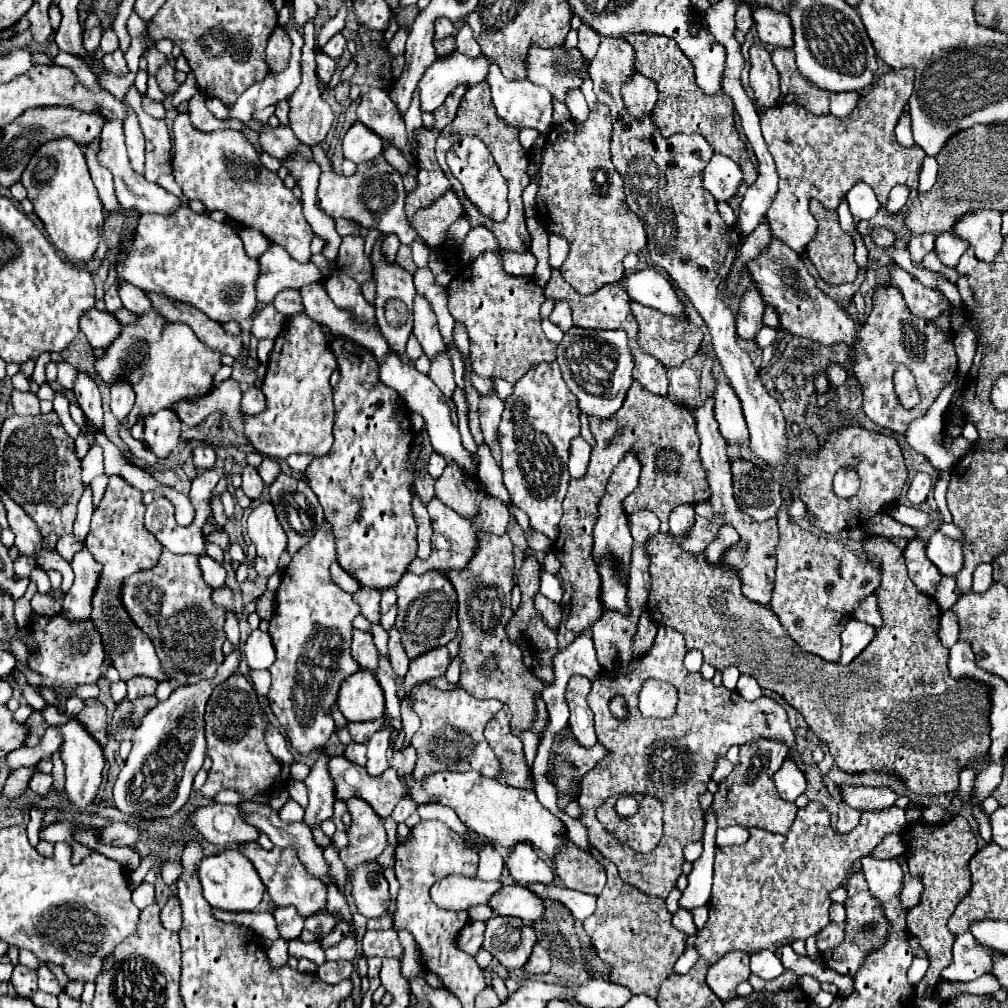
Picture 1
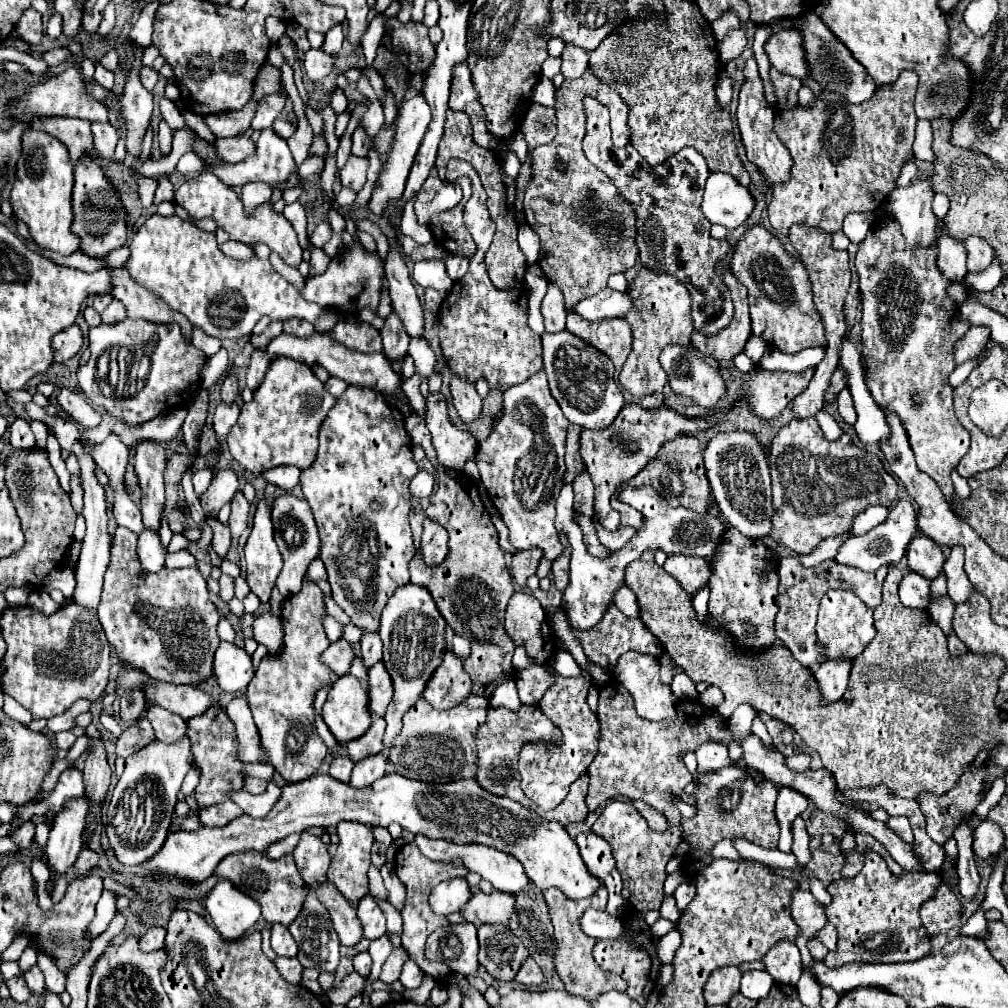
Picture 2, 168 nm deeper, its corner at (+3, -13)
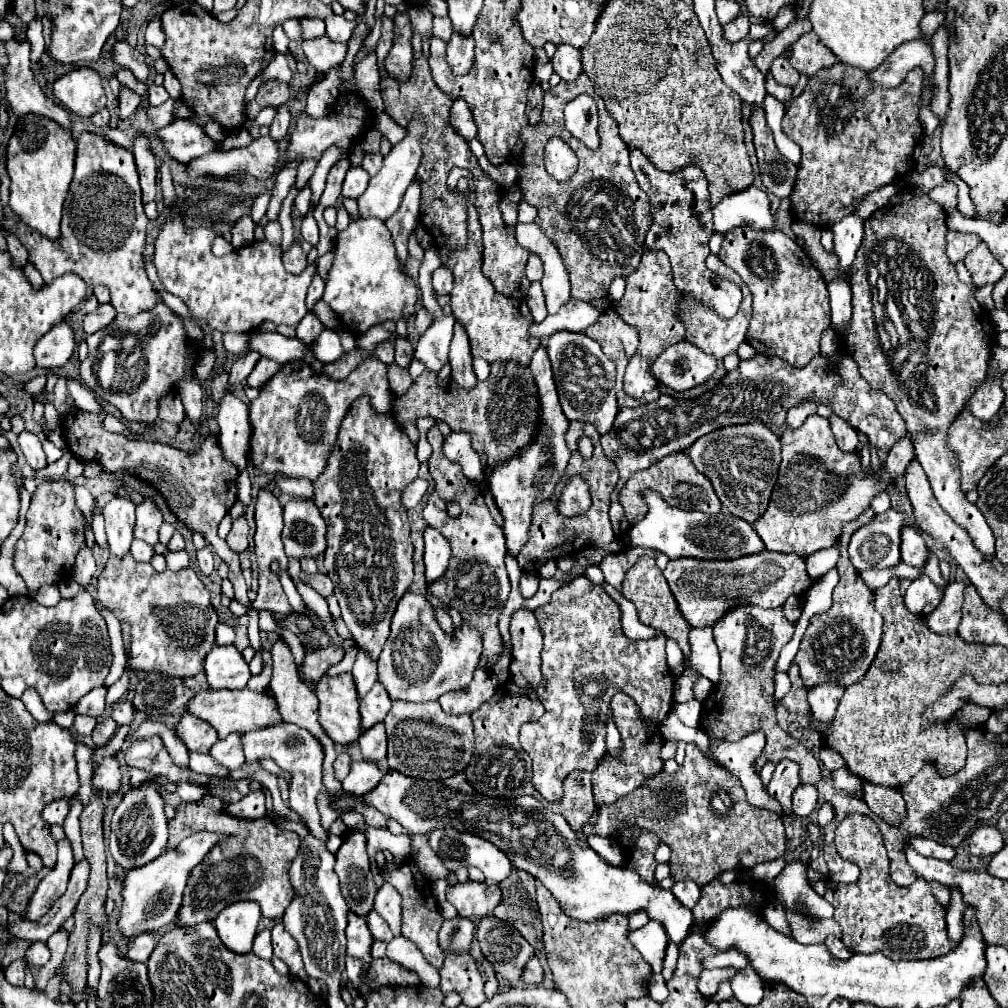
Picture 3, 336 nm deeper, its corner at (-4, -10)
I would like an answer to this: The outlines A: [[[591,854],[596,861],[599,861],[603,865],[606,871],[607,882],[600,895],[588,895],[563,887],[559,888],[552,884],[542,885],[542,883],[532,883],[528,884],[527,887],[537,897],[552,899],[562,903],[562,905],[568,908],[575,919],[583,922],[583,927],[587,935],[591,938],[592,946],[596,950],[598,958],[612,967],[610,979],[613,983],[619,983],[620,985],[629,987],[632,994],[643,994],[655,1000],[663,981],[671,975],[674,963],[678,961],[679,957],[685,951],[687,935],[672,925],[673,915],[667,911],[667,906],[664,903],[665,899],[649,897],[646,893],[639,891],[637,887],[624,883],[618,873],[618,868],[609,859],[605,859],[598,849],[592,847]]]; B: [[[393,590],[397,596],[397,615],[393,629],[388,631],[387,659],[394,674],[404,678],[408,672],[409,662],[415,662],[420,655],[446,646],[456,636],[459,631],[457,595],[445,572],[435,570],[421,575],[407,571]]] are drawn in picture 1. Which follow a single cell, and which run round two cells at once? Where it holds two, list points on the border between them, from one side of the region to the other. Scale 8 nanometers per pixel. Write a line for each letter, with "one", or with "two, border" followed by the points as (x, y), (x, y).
A: two, border (597, 896), (595, 910), (582, 921)
B: two, border (393, 628), (399, 634), (400, 647), (409, 661)

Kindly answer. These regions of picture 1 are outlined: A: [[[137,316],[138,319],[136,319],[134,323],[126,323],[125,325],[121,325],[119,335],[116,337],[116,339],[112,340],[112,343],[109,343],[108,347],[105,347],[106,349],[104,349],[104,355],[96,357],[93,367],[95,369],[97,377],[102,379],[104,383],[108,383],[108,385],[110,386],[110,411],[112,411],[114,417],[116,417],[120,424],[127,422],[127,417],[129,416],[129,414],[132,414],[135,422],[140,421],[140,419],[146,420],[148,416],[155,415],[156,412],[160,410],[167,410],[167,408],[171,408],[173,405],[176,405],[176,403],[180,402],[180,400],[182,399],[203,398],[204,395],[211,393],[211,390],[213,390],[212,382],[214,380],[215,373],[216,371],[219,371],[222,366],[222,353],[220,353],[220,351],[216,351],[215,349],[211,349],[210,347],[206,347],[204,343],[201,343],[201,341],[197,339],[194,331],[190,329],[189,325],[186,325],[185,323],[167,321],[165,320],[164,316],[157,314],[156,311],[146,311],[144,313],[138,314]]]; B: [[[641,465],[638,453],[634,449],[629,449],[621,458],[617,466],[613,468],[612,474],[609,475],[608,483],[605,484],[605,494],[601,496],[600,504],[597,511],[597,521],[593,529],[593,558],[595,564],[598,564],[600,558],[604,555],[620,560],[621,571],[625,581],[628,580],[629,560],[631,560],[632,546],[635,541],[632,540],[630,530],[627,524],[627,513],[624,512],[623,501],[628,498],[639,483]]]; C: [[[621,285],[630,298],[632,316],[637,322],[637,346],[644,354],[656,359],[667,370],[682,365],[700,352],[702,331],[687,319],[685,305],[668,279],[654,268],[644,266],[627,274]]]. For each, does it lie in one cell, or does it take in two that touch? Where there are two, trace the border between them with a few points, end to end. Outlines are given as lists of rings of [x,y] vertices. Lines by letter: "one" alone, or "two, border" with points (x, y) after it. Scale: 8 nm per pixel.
A: two, border (110, 386), (116, 381), (122, 380), (131, 387), (133, 394), (131, 413)
B: one
C: two, border (631, 302), (639, 302), (648, 307), (656, 308), (665, 314), (686, 318)

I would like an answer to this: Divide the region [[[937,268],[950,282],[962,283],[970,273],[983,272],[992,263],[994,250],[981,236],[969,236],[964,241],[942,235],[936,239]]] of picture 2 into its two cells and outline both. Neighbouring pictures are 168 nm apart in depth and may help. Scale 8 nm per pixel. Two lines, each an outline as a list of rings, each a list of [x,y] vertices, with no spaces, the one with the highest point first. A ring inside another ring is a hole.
[[[942,235],[936,239],[937,268],[941,274],[950,282],[962,283],[963,278],[968,275],[966,267],[968,253],[962,241]]]
[[[973,235],[962,241],[968,253],[966,267],[968,273],[983,272],[992,263],[994,250],[990,247],[987,240],[981,236]]]

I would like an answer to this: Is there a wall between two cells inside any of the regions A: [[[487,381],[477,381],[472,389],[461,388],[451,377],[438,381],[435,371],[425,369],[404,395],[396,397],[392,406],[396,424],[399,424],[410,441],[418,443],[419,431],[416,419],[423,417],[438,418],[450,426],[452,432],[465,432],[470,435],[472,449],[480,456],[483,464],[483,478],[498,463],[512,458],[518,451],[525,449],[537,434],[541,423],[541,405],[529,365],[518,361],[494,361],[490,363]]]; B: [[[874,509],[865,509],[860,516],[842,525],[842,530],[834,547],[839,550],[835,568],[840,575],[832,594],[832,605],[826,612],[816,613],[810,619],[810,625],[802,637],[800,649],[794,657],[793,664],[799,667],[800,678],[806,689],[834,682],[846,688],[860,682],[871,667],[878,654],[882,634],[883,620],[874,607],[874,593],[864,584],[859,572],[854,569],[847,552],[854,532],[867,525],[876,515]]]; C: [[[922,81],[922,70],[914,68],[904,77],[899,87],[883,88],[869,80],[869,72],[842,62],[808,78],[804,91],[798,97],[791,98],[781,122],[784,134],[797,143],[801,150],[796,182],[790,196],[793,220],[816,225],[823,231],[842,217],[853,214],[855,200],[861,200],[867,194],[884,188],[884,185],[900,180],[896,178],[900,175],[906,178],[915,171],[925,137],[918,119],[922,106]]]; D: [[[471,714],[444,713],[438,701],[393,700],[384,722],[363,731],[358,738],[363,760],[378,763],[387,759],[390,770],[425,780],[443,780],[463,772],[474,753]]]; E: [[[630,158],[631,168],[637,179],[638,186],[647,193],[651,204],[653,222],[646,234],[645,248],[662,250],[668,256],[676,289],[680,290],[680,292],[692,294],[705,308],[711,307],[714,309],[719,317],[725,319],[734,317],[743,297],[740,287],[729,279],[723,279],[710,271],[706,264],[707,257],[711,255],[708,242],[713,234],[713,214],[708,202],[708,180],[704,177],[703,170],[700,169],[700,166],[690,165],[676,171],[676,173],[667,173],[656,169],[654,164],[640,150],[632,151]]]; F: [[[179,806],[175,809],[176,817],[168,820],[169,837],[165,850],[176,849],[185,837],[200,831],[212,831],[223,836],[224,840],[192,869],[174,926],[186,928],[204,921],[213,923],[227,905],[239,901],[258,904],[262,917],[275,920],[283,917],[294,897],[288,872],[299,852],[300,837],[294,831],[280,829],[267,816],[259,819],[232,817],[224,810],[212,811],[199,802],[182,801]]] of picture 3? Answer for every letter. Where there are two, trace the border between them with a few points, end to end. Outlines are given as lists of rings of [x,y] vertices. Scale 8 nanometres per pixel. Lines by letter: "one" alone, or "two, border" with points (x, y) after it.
A: one
B: one
C: one
D: two, border (384, 722), (386, 740), (386, 758)
E: one
F: one

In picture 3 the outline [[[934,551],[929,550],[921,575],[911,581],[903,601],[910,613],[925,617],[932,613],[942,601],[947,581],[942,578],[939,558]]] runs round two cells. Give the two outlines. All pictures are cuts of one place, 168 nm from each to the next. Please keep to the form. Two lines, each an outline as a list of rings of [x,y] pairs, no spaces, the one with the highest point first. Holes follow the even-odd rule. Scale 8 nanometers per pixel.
[[[929,550],[926,562],[924,562],[924,567],[921,569],[921,572],[924,572],[924,575],[932,580],[936,586],[945,588],[947,587],[947,581],[942,578],[941,569],[939,567],[939,558],[936,556],[937,555],[934,551]]]
[[[924,572],[911,581],[910,587],[907,588],[903,601],[910,613],[925,617],[932,613],[940,601],[942,601],[945,588],[940,588],[933,583]]]

